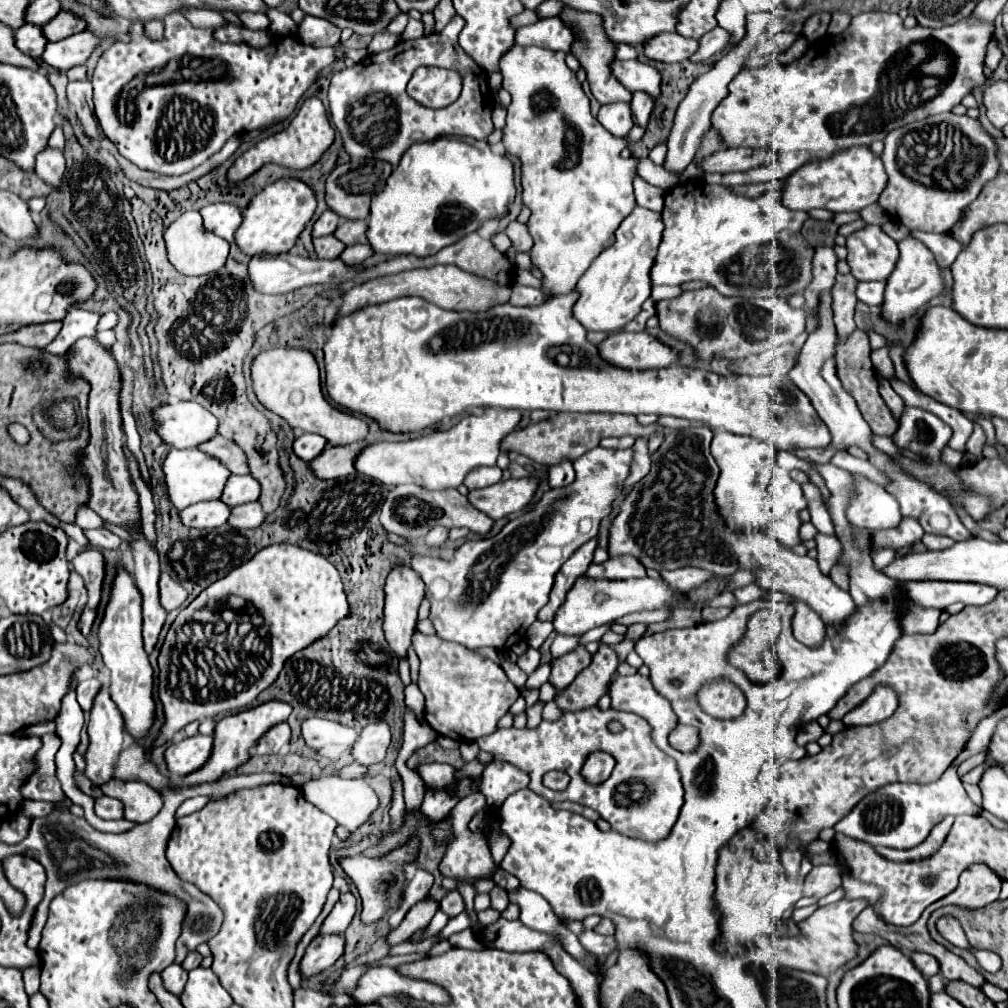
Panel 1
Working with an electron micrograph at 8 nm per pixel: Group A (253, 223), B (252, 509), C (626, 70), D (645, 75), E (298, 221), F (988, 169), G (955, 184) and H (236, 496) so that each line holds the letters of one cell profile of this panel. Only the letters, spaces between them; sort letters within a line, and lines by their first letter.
A E
B
C D
F G
H

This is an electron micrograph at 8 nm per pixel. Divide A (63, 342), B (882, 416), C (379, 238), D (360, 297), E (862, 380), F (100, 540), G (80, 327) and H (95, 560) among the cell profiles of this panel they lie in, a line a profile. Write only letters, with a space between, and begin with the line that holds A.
A G
B E
C
D
F
H

